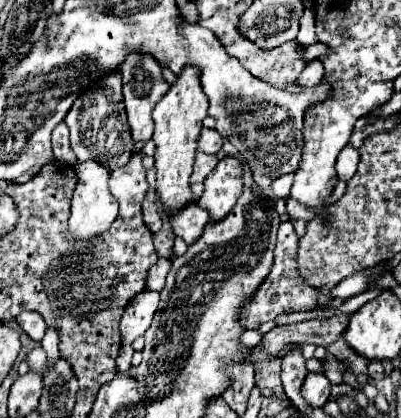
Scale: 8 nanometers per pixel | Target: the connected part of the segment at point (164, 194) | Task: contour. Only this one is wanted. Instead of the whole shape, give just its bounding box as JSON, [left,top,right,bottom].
[153,65,207,209]

